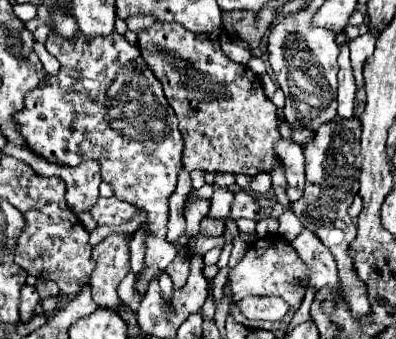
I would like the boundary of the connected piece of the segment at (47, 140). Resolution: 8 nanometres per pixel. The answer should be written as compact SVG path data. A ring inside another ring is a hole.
M50 33L46 49L60 61L60 75L48 77L46 87L28 93L26 107L22 113L16 113L16 121L20 123L20 131L24 133L24 139L28 139L28 145L54 163L76 167L86 159L100 161L102 179L112 185L116 197L146 211L150 233L146 239L146 267L142 271L142 279L136 281L138 293L144 295L150 279L158 271L164 271L178 255L178 249L172 243L166 243L168 197L176 189L176 177L182 169L184 139L178 131L178 119L164 97L162 83L154 77L140 51L132 47L126 37L112 33L108 39L90 39L78 33L70 41Z

